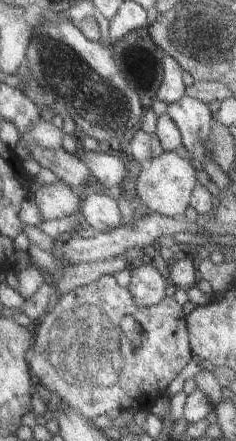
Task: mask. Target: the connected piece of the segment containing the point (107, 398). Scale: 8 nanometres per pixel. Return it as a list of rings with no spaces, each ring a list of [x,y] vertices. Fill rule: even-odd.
[[[114,274],[101,276],[86,286],[75,288],[68,294],[54,299],[45,320],[37,325],[30,354],[29,372],[37,376],[50,391],[57,392],[63,403],[75,408],[89,421],[112,410],[123,411],[132,408],[136,412],[149,412],[157,400],[165,395],[167,386],[193,358],[185,316],[181,304],[169,296],[151,307],[137,307],[129,290],[119,286]],[[127,315],[135,319],[137,329],[141,334],[145,334],[142,342],[117,342],[119,323]]]

